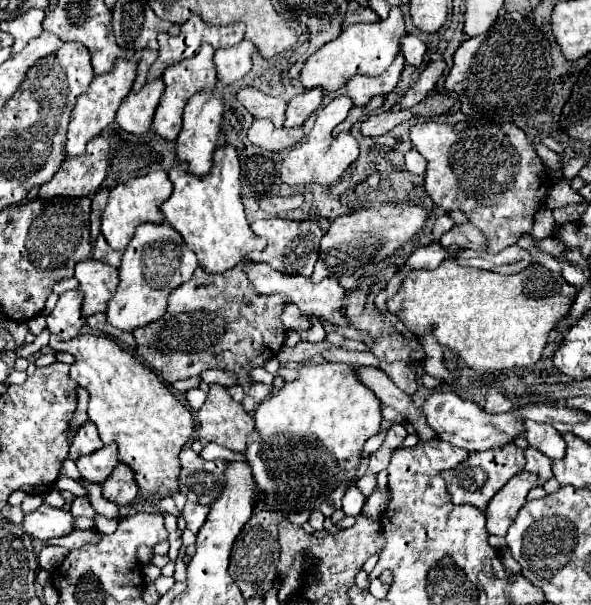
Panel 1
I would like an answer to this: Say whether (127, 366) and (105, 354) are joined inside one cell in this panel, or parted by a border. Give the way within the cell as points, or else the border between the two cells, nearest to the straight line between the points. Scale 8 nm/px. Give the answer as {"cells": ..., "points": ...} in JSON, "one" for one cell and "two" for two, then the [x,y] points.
{"cells":"one","points":[[118,360]]}

